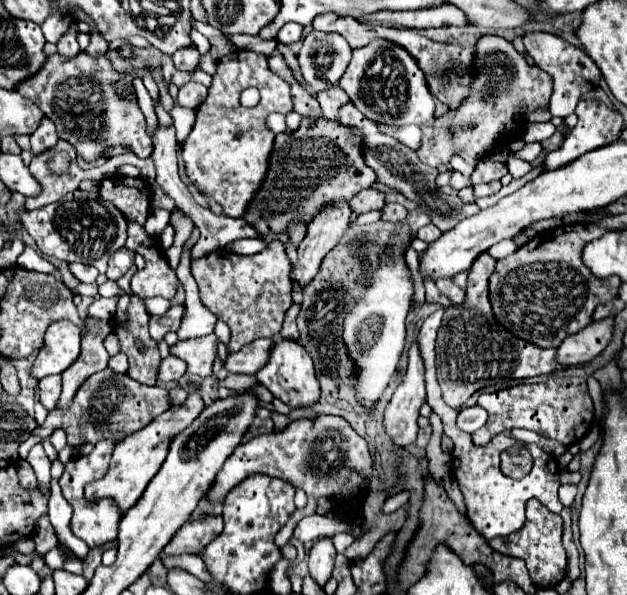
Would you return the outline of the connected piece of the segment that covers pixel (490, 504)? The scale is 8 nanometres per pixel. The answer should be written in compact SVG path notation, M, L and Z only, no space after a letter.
M443 308L435 310L421 326L421 332L417 336L417 344L419 344L419 352L421 358L425 362L425 390L427 390L427 404L431 406L431 410L441 418L443 422L443 432L453 440L455 448L453 448L453 474L459 482L459 488L463 492L463 500L465 500L465 508L467 508L467 516L471 520L471 524L475 526L475 530L491 540L497 536L507 536L517 532L522 528L526 521L525 502L529 498L541 498L541 502L555 514L559 514L563 510L563 504L557 498L557 490L561 486L559 480L559 464L557 458L547 454L543 448L539 448L537 444L527 444L527 450L533 454L533 470L521 478L521 480L513 480L501 474L499 470L499 454L501 450L505 450L505 446L517 444L511 436L509 430L501 432L499 436L495 436L489 444L485 446L475 446L471 440L471 434L463 432L457 428L455 418L457 418L457 410L453 410L451 406L447 406L441 398L441 388L439 382L435 378L435 336L437 330L441 326L441 316L443 316Z

